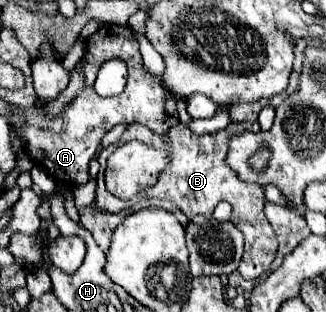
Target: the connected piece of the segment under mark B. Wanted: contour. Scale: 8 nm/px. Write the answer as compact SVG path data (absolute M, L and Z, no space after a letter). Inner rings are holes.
M133 123L115 145L105 147L99 153L99 165L101 165L101 179L103 179L103 169L105 169L105 161L109 157L109 153L123 145L125 141L131 139L139 139L145 145L151 147L169 147L169 163L167 167L161 171L161 179L157 181L157 197L167 199L171 203L175 203L189 219L193 215L211 215L215 205L219 201L229 201L235 207L235 215L231 215L231 221L243 231L245 235L245 253L239 265L239 273L245 279L255 279L259 275L263 275L277 251L277 237L273 233L273 227L269 225L267 217L265 217L265 193L263 193L263 185L259 183L245 183L239 179L239 175L227 165L227 151L229 151L230 137L236 132L259 131L257 123L237 123L230 124L227 129L215 131L215 133L205 133L205 135L193 135L187 125L177 123L175 127L171 127L165 135L157 135L147 127L141 127L139 123ZM191 155L201 155L201 157L191 157Z

